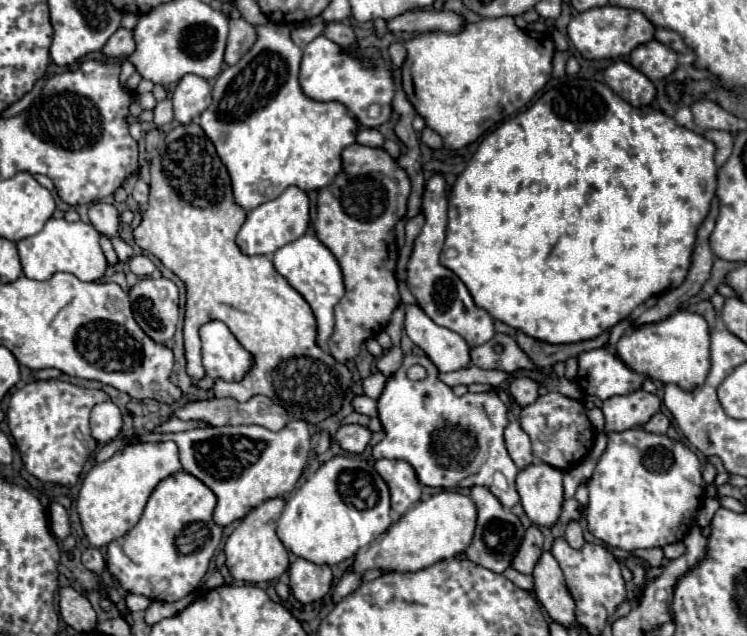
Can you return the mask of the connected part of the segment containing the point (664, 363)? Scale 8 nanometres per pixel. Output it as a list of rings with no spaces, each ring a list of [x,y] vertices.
[[[676,312],[664,322],[654,322],[652,326],[636,326],[628,330],[618,342],[620,360],[652,380],[664,384],[676,384],[682,390],[696,390],[706,382],[710,372],[710,328],[704,316],[694,312]]]

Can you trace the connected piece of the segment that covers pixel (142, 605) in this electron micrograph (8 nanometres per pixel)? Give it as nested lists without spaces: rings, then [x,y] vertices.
[[[126,594],[126,606],[128,606],[132,612],[136,612],[136,610],[146,610],[150,604],[152,604],[152,600],[146,598],[146,596]]]

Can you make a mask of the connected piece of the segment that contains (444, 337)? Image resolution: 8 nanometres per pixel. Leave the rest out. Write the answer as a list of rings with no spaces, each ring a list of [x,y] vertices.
[[[406,306],[404,328],[408,338],[426,352],[440,372],[454,372],[470,364],[470,346],[464,338],[434,324],[420,306]]]

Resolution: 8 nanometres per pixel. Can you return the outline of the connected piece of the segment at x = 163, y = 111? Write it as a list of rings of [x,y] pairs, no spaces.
[[[162,100],[156,104],[154,108],[154,122],[156,126],[166,126],[174,120],[174,114],[172,114],[172,102],[170,100]]]

